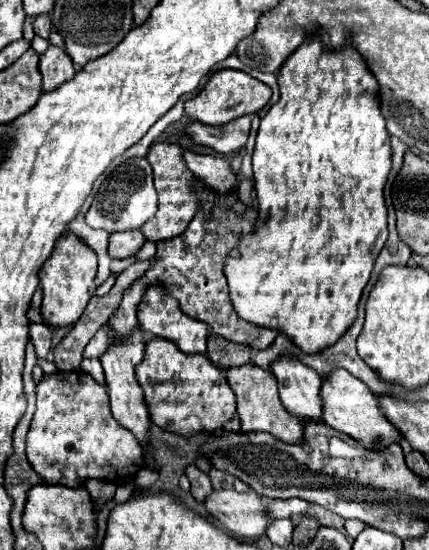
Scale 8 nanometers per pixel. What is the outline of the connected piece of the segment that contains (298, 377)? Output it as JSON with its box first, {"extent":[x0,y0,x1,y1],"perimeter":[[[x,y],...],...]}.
{"extent":[270,355,322,421],"perimeter":[[[294,355],[278,357],[270,369],[278,379],[280,399],[284,407],[302,421],[304,417],[320,419],[322,401],[318,397],[318,389],[322,385],[322,379],[314,369],[304,365]]]}

